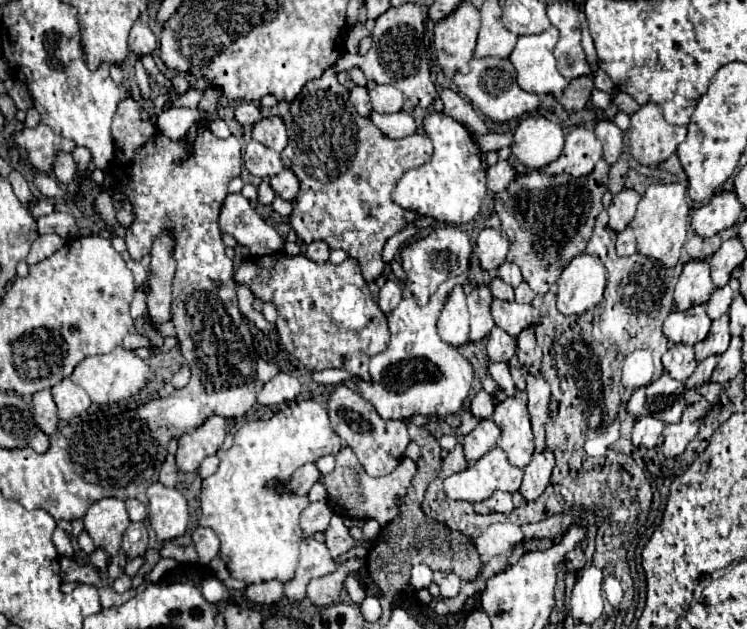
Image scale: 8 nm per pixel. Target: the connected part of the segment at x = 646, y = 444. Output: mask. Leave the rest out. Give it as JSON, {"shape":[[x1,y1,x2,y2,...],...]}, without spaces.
{"shape":[[651,416,647,418,637,418,633,426,633,444,643,446,643,448,655,448,663,442,663,428,665,424,661,420,655,420]]}

